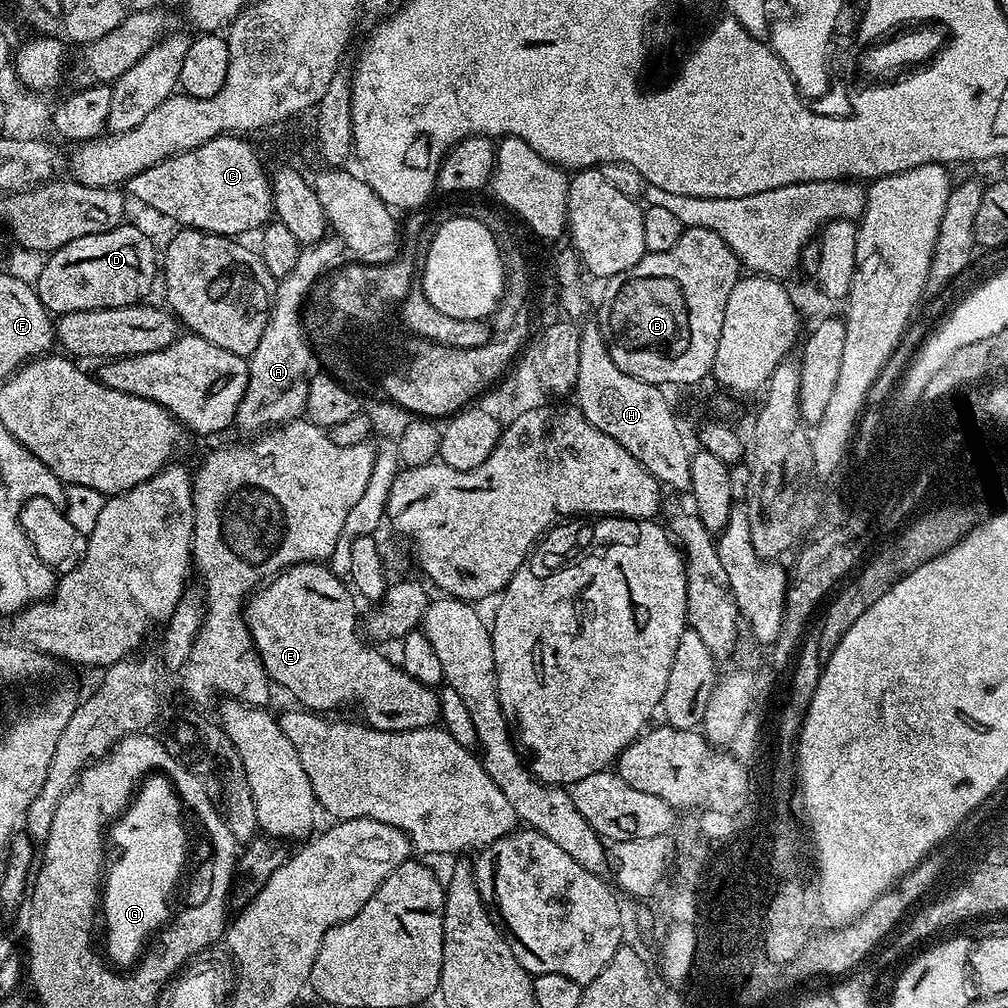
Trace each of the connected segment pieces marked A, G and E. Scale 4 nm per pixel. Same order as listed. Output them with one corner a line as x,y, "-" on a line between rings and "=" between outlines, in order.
325,238
319,244
305,247
298,258
298,266
290,270
290,274
276,285
276,299
272,302
272,314
268,318
268,325
262,334
262,342
258,342
248,361
248,386
246,394
236,411
235,427
241,428
244,434
259,434
267,429
281,424
289,424
291,420
299,420
305,415
304,407
308,397
308,363
314,360
314,352
306,339
305,327
302,323
302,309
305,307
310,291
318,280
329,270
335,269
341,263
340,252
342,244
339,239
=
153,773
145,777
126,811
128,824
132,826
132,840
126,840
122,846
132,848
132,852
126,856
126,864
118,864
114,859
109,863
100,903
100,918
107,932
105,955
122,968
131,967
140,958
147,942
171,919
171,899
188,862
184,807
167,776
=
327,563
296,564
284,569
279,576
273,576
252,593
246,605
246,619
268,679
273,685
281,684
294,699
304,703
301,705
305,709
317,714
328,714
331,708
338,707
347,696
352,696
353,702
360,704
364,711
363,719
383,732
409,732
433,727
441,719
439,695
404,672
399,663
391,664
362,632
360,637
356,629
357,597
353,589
340,580
343,579

